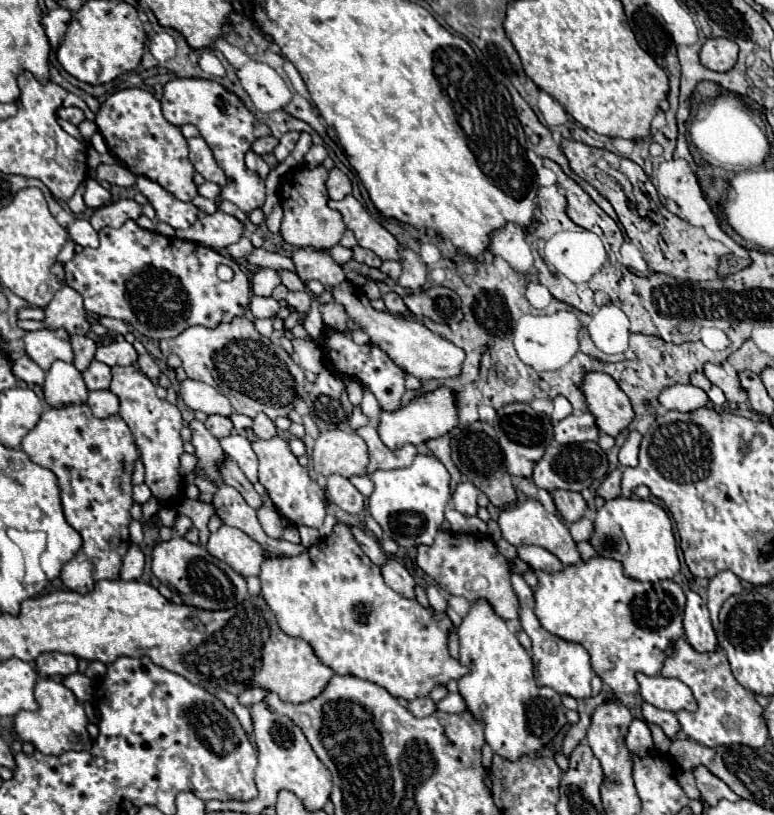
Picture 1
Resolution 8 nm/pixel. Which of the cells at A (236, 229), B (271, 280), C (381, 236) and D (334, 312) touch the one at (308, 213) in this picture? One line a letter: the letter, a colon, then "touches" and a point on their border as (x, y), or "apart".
A: apart
B: apart
C: touches (338, 212)
D: apart

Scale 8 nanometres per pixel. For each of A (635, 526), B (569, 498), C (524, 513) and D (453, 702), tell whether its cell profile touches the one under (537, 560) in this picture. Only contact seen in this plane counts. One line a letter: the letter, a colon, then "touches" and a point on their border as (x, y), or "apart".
A: apart
B: apart
C: touches (546, 550)
D: apart

